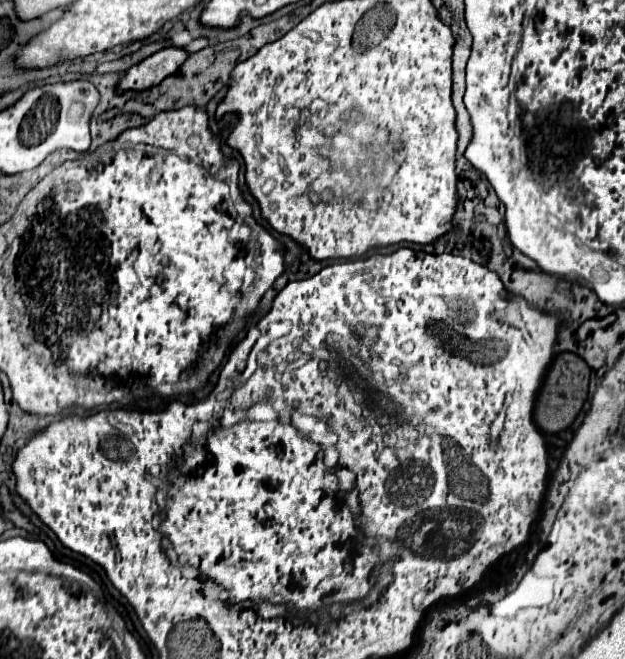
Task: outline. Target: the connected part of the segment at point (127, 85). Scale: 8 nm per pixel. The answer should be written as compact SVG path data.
M177 47L161 49L159 53L147 57L139 65L133 65L117 83L117 93L123 91L143 91L147 87L159 85L167 75L173 75L179 65L187 59L187 51Z

